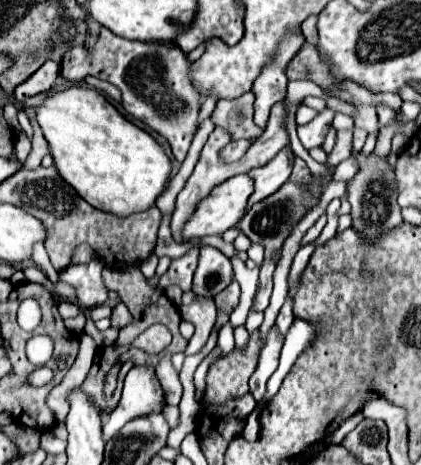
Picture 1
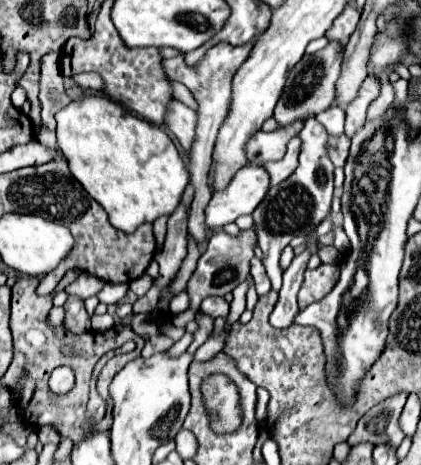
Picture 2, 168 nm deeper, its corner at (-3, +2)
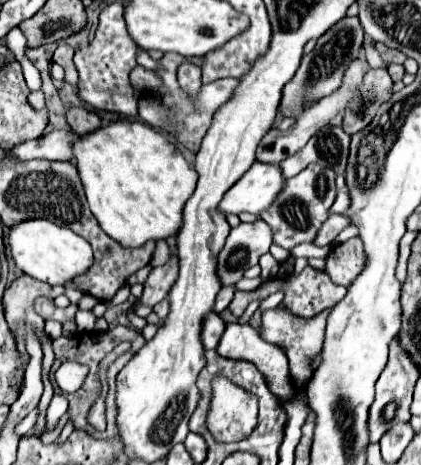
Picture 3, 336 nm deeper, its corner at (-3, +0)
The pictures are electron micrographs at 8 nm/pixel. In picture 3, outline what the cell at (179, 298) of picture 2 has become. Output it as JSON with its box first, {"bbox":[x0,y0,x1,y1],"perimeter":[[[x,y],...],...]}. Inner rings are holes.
{"bbox":[200,312,226,350],"perimeter":[[[214,312],[206,314],[206,318],[202,320],[202,333],[200,336],[204,350],[210,350],[210,348],[218,346],[218,340],[220,340],[224,328],[226,328],[226,322],[218,314],[214,314]]]}

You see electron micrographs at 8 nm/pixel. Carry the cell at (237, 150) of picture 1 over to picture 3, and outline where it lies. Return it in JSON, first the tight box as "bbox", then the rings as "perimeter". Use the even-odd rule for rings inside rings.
{"bbox":[256,58,370,164],"perimeter":[[[354,58],[354,62],[350,62],[350,66],[348,66],[346,72],[344,72],[342,86],[340,86],[334,94],[330,94],[330,96],[318,100],[316,104],[312,104],[310,108],[306,108],[306,110],[296,118],[296,122],[294,122],[288,130],[282,132],[282,130],[278,130],[278,128],[272,128],[272,130],[262,138],[262,142],[258,144],[256,160],[258,160],[258,162],[264,162],[264,164],[278,164],[278,162],[282,162],[284,158],[288,158],[288,156],[292,156],[294,152],[298,152],[298,150],[310,140],[310,136],[314,136],[320,128],[324,128],[326,124],[330,124],[330,120],[332,120],[336,114],[340,114],[340,112],[346,110],[346,104],[350,104],[350,102],[354,100],[354,94],[358,94],[358,86],[362,84],[362,78],[364,78],[366,70],[370,70],[370,64],[368,64],[364,58]]]}

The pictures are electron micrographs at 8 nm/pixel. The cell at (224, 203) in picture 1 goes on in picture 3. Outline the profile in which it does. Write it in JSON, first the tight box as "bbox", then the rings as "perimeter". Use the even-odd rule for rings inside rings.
{"bbox":[218,162,284,214],"perimeter":[[[254,162],[254,166],[226,192],[218,210],[228,214],[260,214],[268,208],[284,186],[284,176],[278,166]]]}

